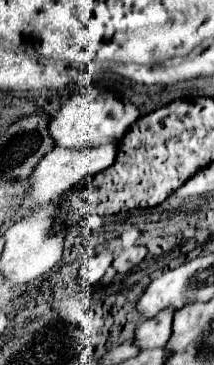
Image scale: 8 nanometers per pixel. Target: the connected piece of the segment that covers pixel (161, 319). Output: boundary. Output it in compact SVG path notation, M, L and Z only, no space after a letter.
M165 308L157 316L145 320L137 330L135 338L141 348L151 348L151 346L165 346L165 342L171 336L171 326L173 326L173 314L175 308Z

